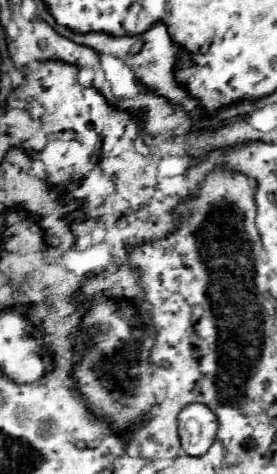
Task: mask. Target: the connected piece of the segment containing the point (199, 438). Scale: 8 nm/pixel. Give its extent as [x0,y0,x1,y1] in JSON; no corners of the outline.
[179,403,217,455]

